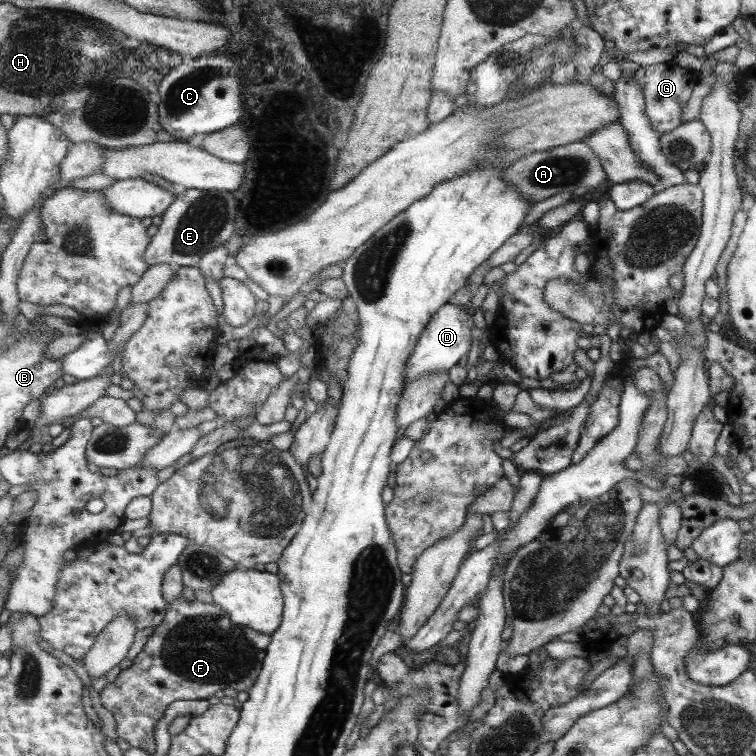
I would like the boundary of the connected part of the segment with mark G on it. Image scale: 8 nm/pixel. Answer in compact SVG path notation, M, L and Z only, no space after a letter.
M676 61L672 63L660 63L657 65L645 65L634 73L635 80L643 89L645 99L645 112L652 129L660 136L672 132L683 124L682 109L693 92L694 87L700 81L702 72L689 71L680 68Z

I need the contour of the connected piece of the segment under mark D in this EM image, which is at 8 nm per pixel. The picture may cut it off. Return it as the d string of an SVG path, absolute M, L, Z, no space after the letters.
M448 302L433 315L429 326L417 341L414 354L410 355L409 370L406 370L405 382L412 378L420 378L424 374L432 374L432 372L446 372L452 366L456 366L462 356L466 356L466 352L470 350L470 344L472 344L470 330L477 325L476 322L472 322L470 314L466 314L466 311L468 310L463 306Z

